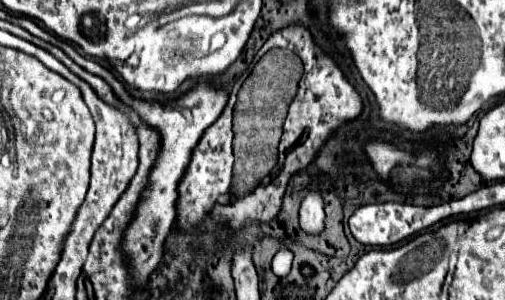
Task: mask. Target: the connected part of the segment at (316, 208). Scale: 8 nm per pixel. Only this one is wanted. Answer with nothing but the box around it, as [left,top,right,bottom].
[300,189,324,233]

